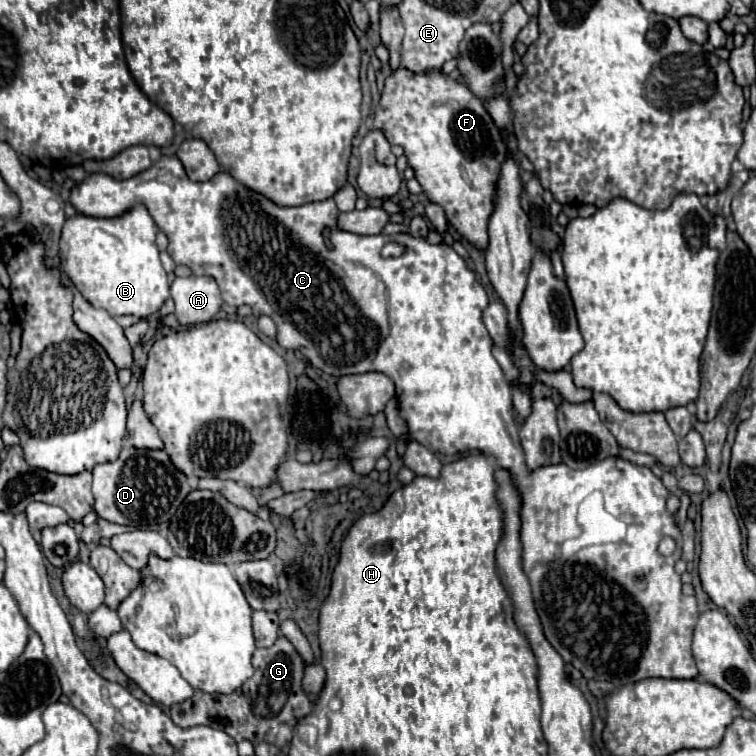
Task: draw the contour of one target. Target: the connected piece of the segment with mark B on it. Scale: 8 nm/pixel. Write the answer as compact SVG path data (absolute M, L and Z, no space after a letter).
M136 206L118 218L90 218L82 214L68 218L60 236L60 260L62 260L62 270L70 276L78 292L94 308L102 308L110 316L134 314L146 318L158 312L160 306L170 296L168 276L162 268L156 248L156 222L146 210L146 206Z

